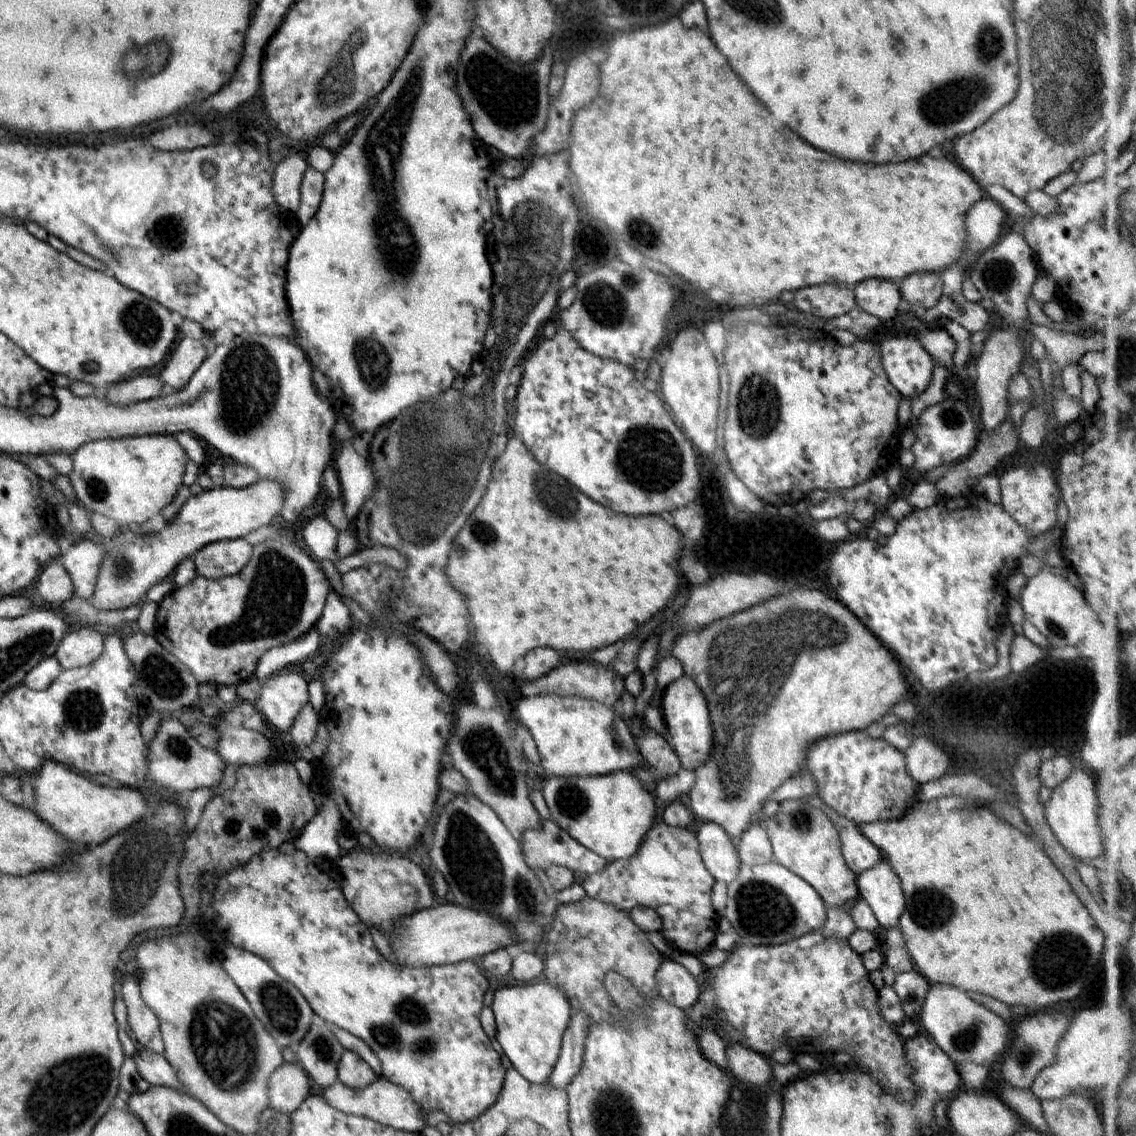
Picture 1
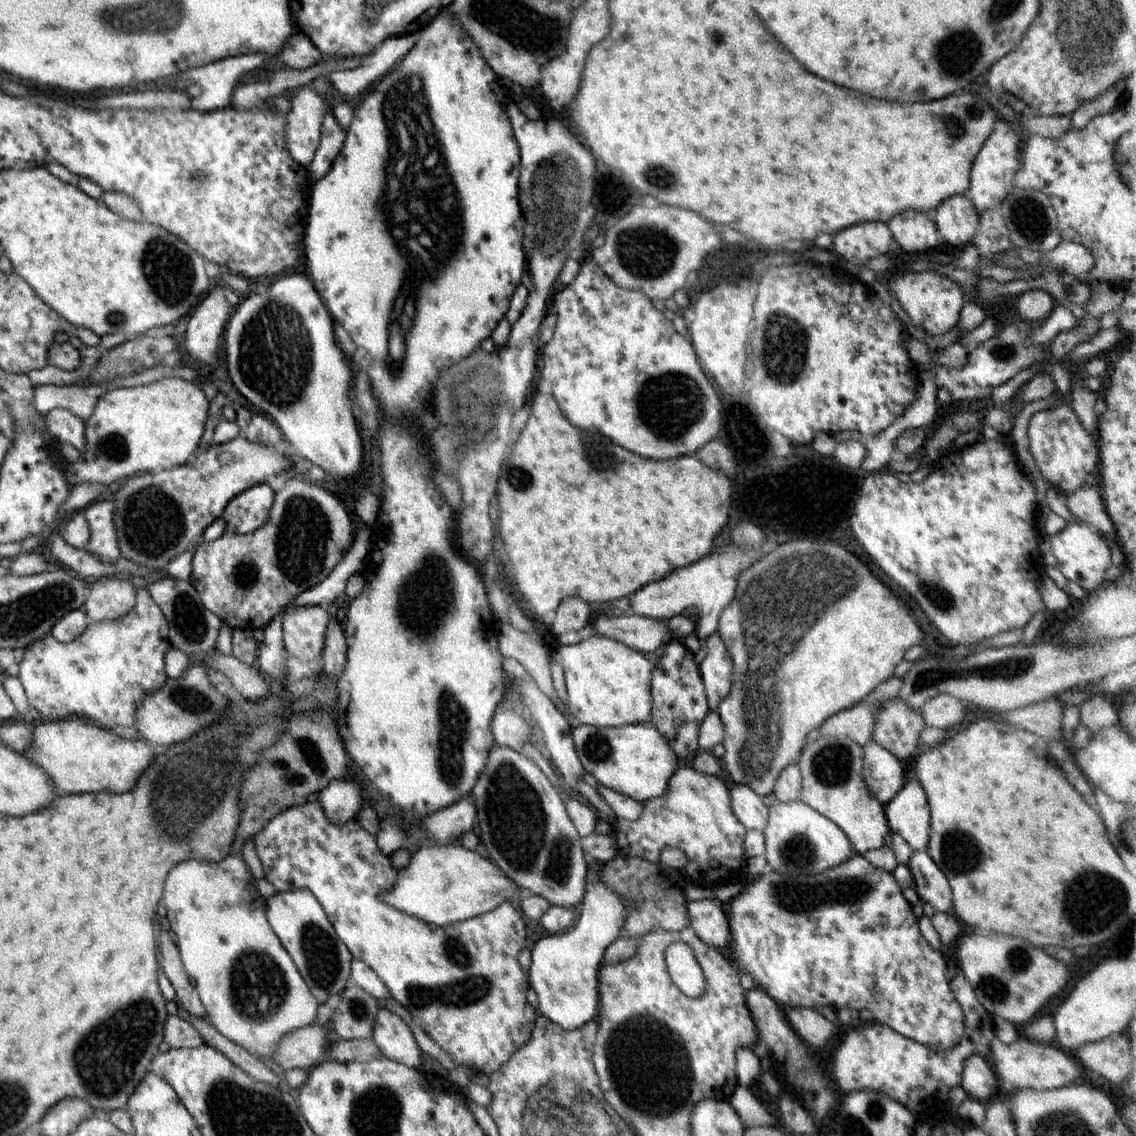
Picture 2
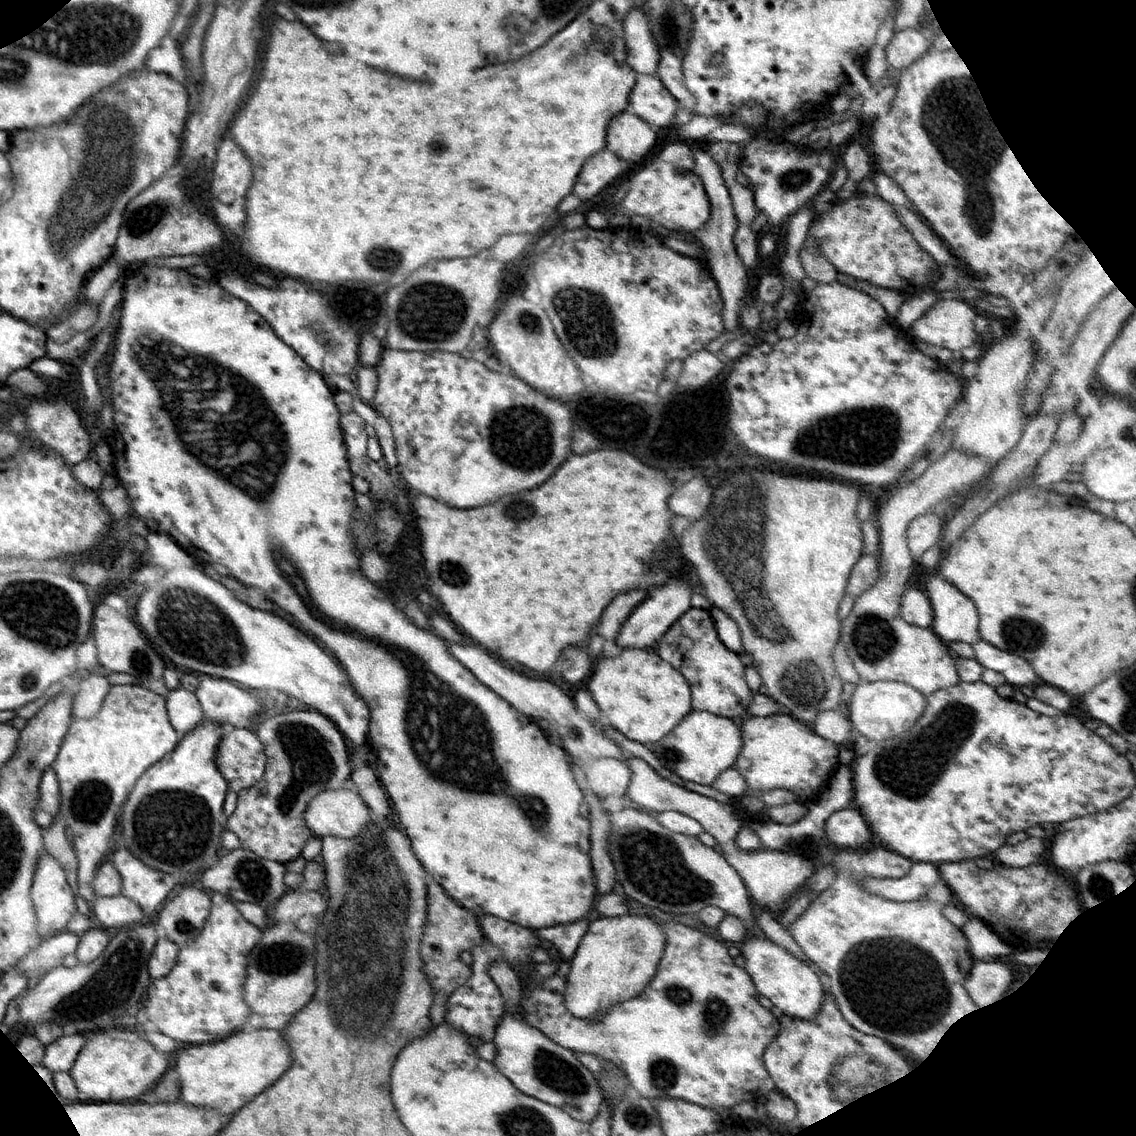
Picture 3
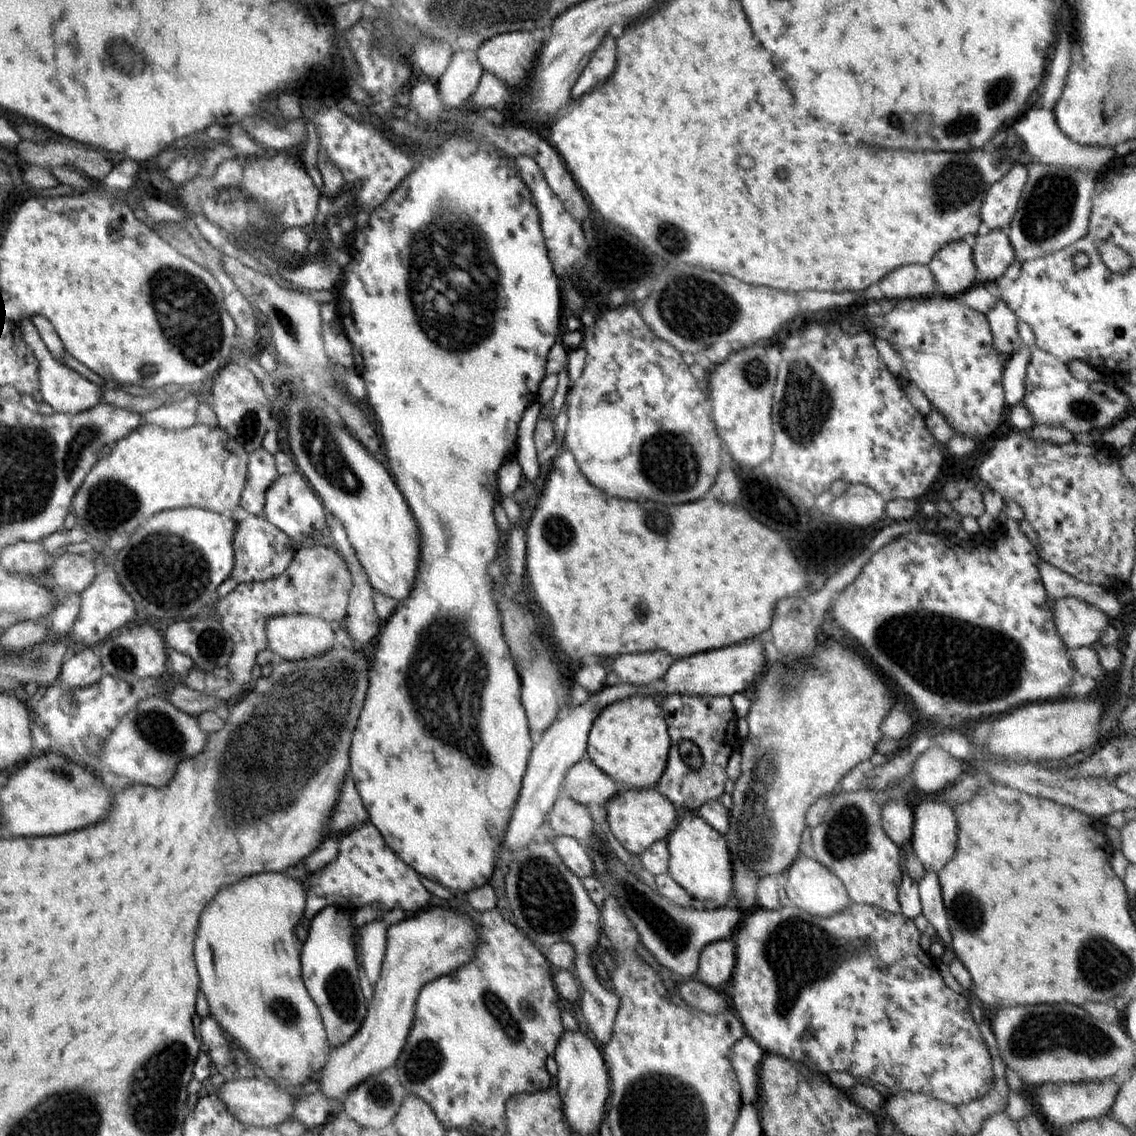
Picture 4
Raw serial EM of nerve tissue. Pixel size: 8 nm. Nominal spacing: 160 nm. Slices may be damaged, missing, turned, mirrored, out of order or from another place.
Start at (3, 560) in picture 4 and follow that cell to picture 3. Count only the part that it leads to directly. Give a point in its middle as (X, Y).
(56, 901)

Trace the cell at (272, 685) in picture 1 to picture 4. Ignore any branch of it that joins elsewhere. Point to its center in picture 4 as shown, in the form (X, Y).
(294, 637)

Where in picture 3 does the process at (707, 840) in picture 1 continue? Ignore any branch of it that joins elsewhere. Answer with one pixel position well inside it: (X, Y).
(833, 725)

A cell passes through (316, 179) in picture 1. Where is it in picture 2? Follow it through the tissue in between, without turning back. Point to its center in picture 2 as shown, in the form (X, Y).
(332, 137)

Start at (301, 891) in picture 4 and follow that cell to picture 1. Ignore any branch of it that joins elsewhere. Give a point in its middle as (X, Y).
(222, 1054)

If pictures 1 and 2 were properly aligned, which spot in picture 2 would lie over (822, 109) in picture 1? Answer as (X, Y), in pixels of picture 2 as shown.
(848, 53)

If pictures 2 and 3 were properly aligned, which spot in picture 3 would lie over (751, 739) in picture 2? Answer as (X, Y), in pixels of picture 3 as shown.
(790, 659)

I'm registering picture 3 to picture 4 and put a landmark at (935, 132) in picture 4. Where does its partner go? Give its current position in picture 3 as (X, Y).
(528, 25)

